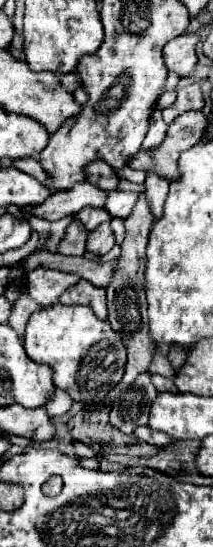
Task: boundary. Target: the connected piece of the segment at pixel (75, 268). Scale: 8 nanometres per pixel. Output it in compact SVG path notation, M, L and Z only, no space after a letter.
M41 250L37 254L31 254L25 260L25 272L35 270L37 266L45 266L45 268L55 268L55 270L63 270L63 272L75 272L81 278L85 278L87 282L91 282L93 286L99 288L107 288L115 262L93 262L87 260L85 256L63 256L63 254L49 254L47 250Z

